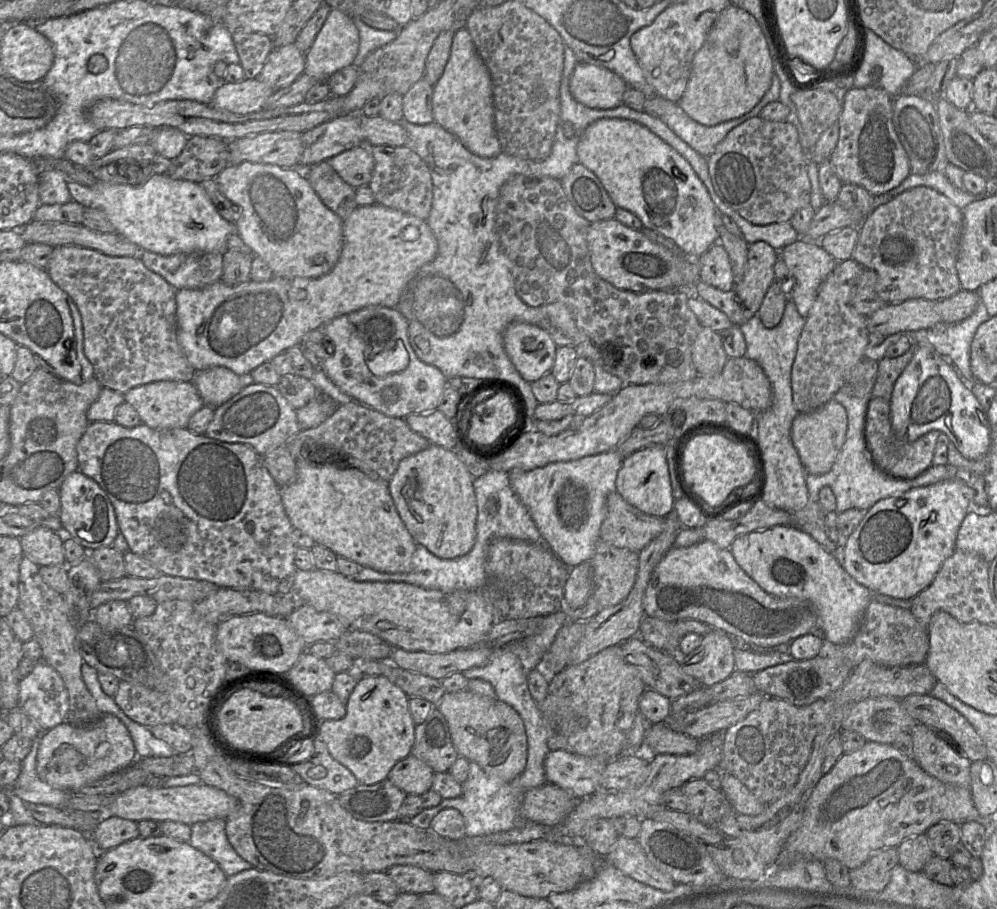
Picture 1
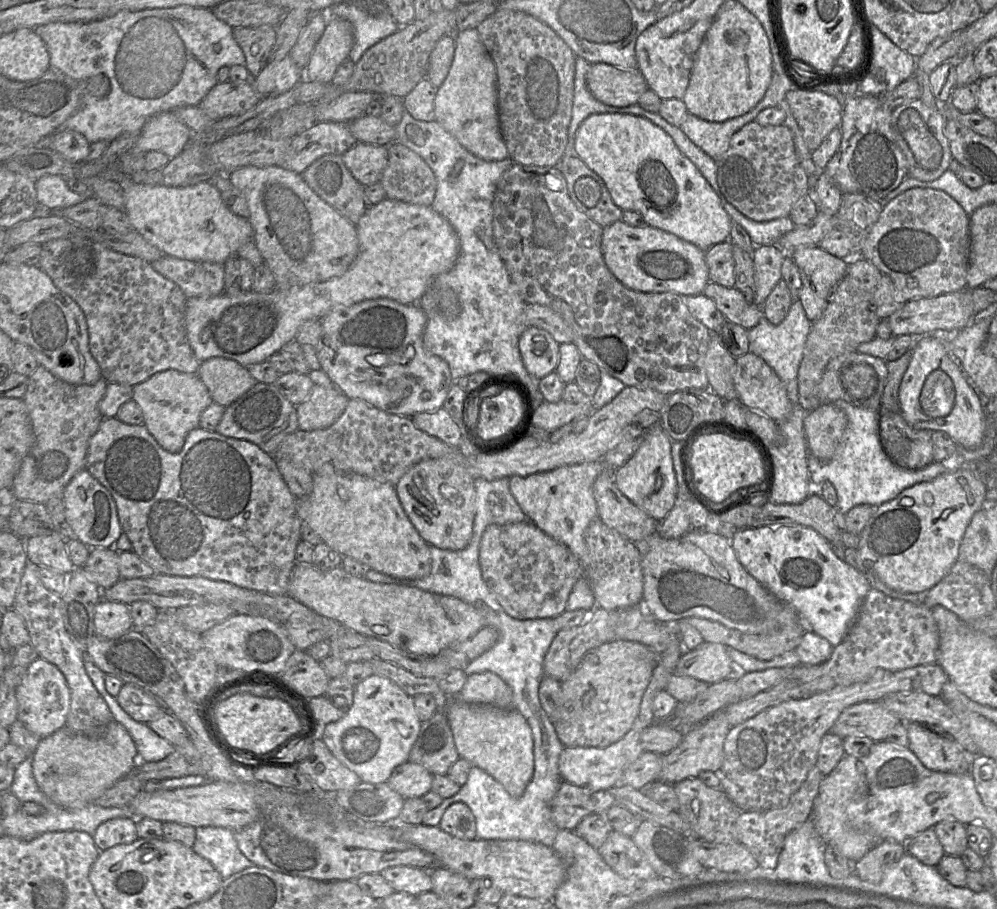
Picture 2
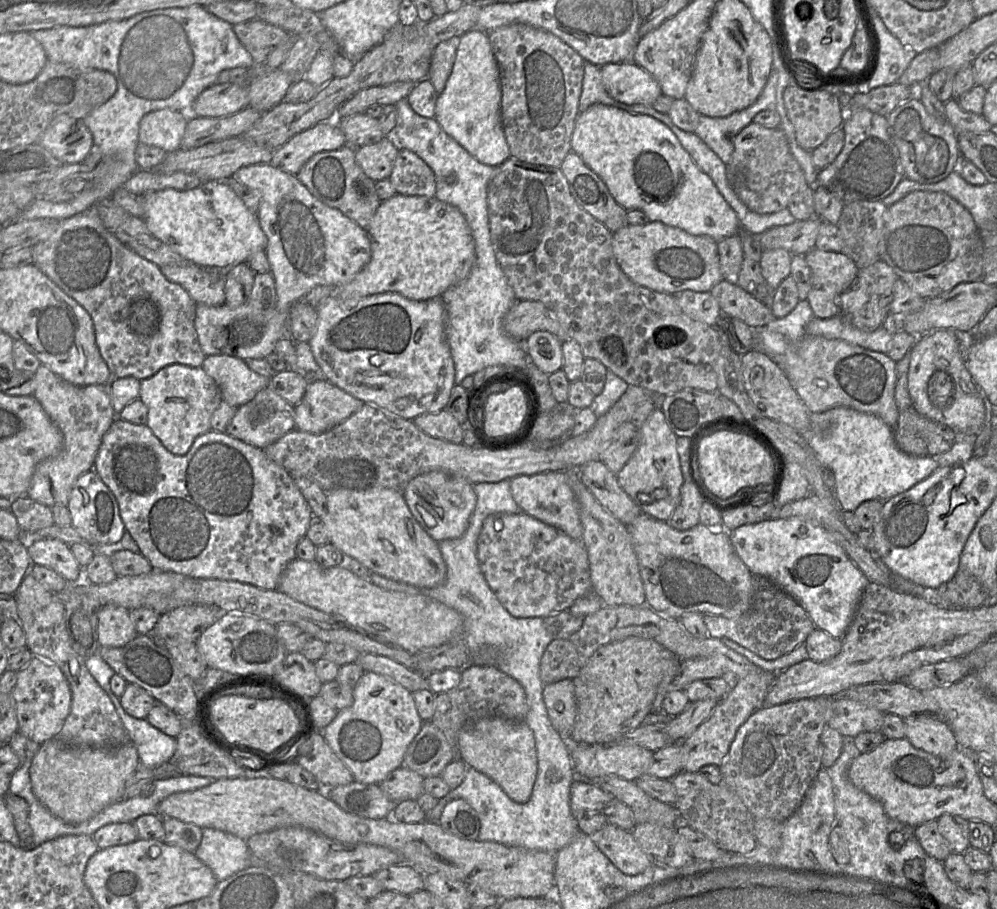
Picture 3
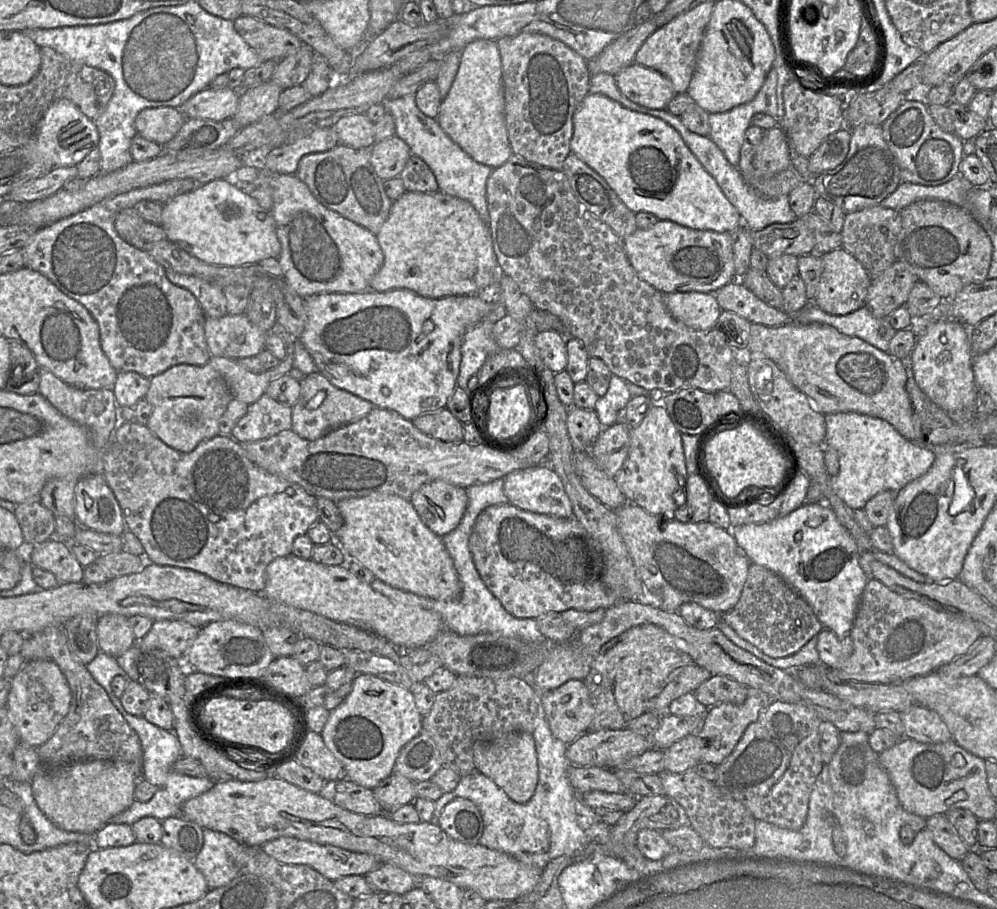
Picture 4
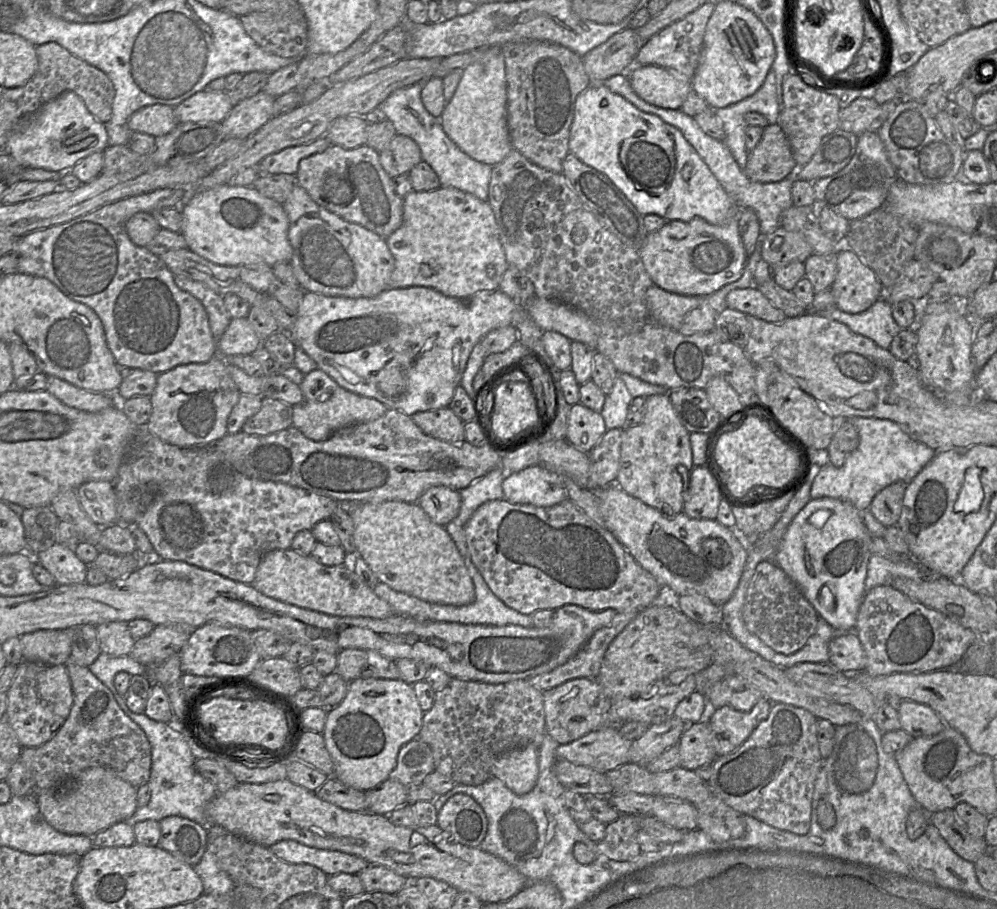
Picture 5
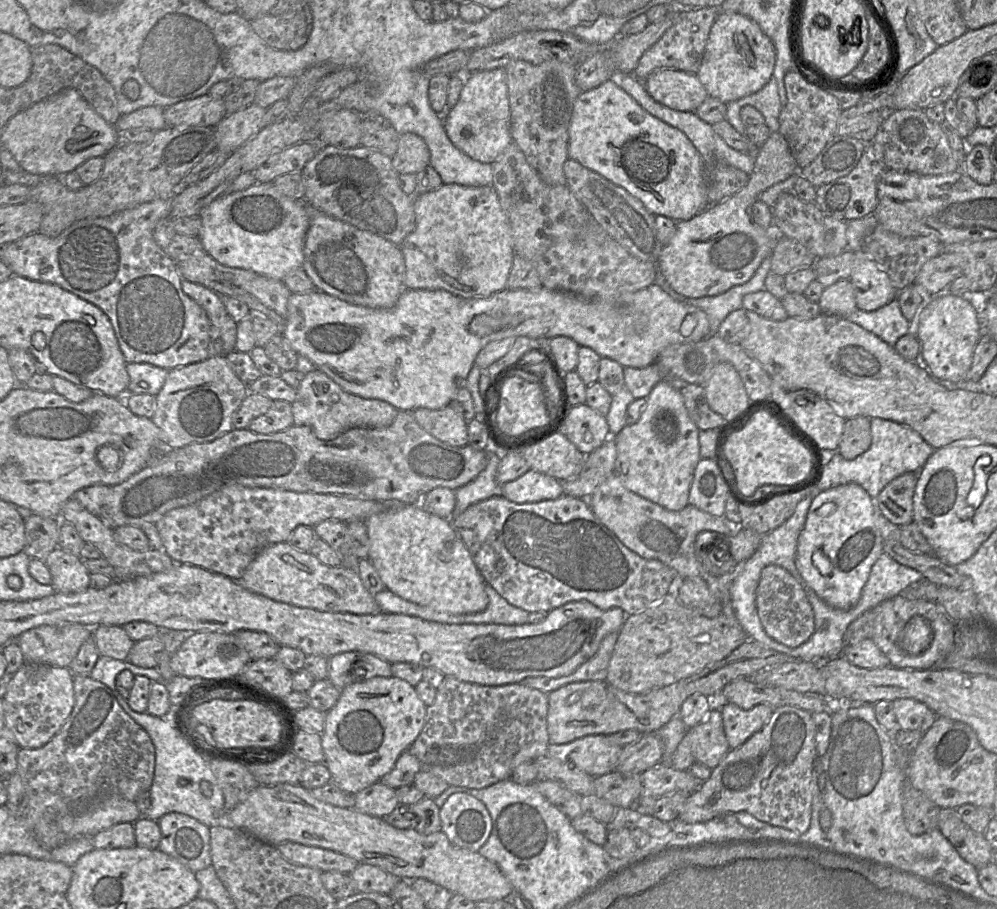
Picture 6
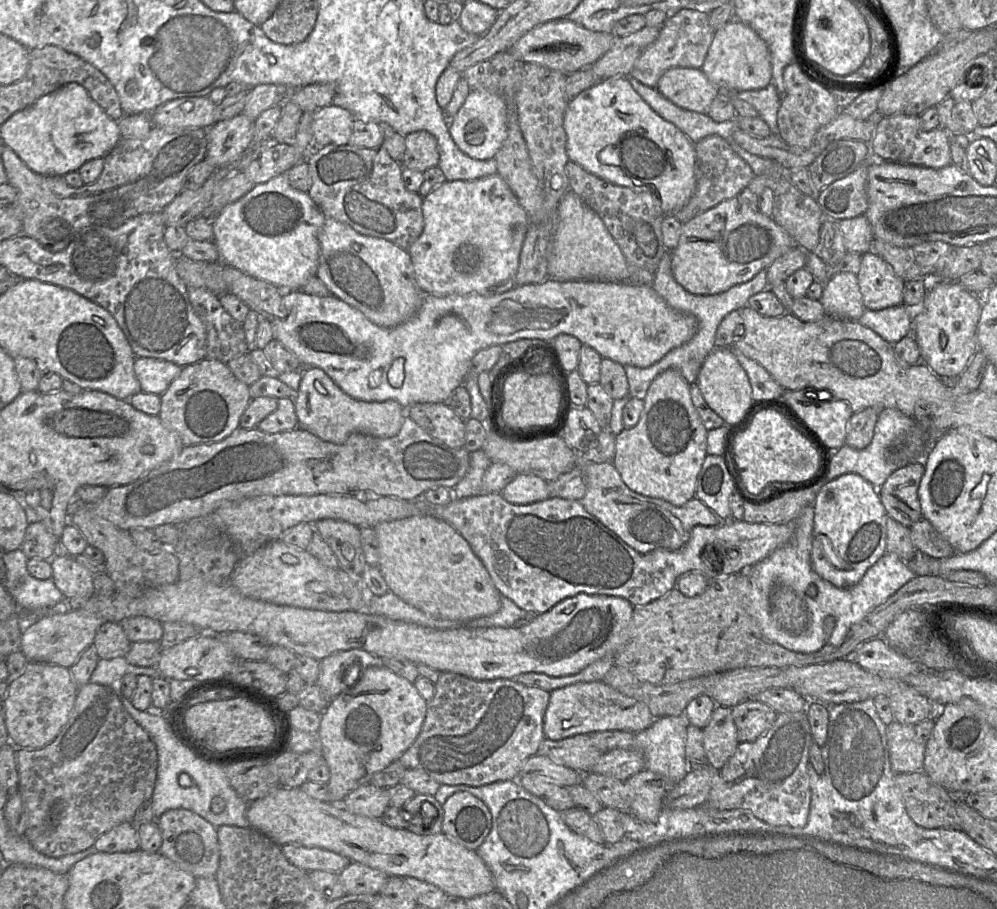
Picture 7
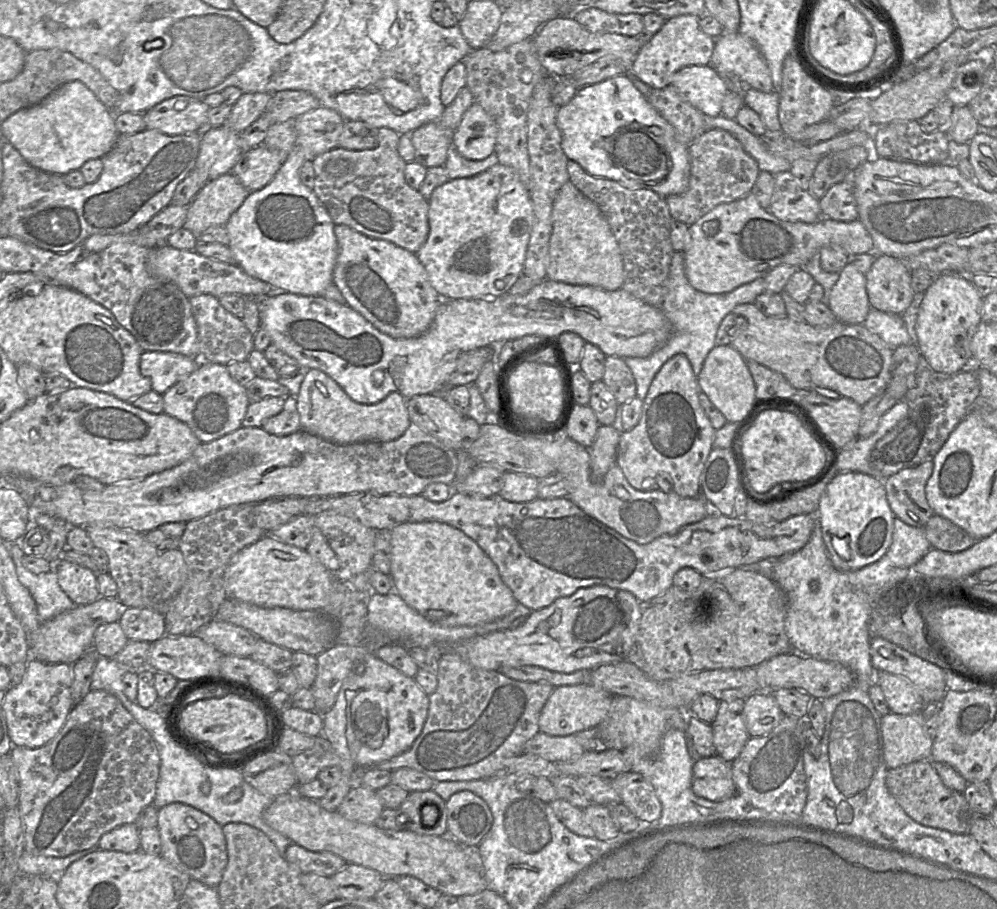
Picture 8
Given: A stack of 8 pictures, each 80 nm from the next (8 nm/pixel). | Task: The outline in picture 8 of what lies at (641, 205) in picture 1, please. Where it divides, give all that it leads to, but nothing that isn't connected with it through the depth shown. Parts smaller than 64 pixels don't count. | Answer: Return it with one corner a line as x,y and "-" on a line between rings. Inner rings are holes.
620,74
597,84
587,85
578,89
567,104
559,107
557,127
562,135
562,150
568,160
577,162
594,177
613,180
631,190
652,190
664,198
679,195
687,189
689,182
688,145
676,139
673,127
648,103
632,81
633,78
628,74

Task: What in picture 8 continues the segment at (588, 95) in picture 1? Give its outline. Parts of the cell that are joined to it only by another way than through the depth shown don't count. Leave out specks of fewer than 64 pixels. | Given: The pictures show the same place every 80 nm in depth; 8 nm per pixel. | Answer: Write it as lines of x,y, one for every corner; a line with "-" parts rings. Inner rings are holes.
710,65
686,66
671,76
669,85
703,114
712,117
721,114
727,89

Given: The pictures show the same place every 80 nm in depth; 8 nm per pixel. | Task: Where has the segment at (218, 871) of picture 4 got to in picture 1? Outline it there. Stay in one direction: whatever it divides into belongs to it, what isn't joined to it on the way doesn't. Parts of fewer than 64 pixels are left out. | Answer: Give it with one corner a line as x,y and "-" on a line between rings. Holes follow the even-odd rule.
222,818
196,822
190,825
188,843
213,859
229,877
251,869
253,865
235,851
227,838
225,826

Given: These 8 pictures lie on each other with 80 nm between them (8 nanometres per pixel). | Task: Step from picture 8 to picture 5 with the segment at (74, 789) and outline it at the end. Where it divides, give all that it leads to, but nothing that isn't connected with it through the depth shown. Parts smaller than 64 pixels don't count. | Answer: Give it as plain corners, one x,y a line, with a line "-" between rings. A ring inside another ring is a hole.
70,657
65,667
73,692
73,705
69,716
48,742
39,747
23,748
19,757
35,780
35,790
56,790
63,782
93,766
115,771
136,788
148,783
151,772
151,745
144,731
121,710
110,690
87,667
75,664
70,661

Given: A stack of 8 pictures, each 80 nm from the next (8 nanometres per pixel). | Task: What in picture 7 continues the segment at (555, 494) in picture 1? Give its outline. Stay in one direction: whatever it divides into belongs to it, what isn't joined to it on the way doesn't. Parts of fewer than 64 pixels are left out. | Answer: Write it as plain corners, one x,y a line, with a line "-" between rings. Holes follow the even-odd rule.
517,474
501,495
515,505
531,504
551,497
548,482
530,474

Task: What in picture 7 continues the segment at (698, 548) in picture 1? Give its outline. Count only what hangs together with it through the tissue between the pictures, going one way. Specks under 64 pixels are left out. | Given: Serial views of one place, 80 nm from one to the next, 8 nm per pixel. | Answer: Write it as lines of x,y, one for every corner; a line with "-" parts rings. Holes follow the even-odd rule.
577,454
576,466
581,468
586,485
586,493
580,500
582,505
640,553
648,553
659,548
678,550
689,540
693,527
716,526
723,522
696,497
682,506
674,506
665,500
643,496
630,490
612,462
597,462
593,455

